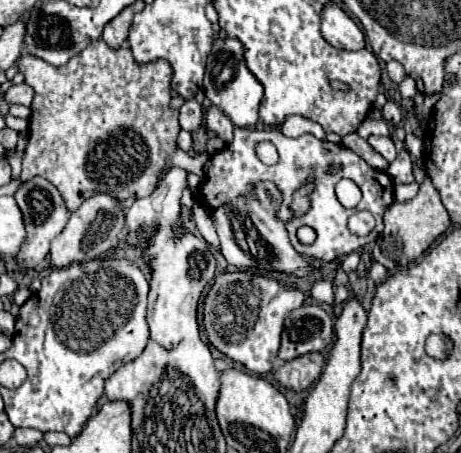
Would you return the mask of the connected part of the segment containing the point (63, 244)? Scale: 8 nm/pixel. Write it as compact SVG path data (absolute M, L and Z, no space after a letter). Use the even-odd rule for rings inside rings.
M96 193L94 197L86 199L78 211L74 211L64 227L64 231L52 241L50 245L50 267L52 269L64 269L72 263L82 263L90 259L98 259L100 255L108 253L120 233L124 229L124 211L120 201L114 201L112 197L104 193Z

